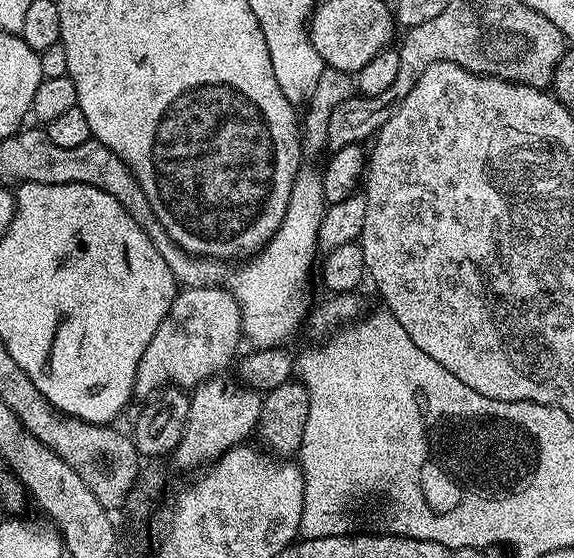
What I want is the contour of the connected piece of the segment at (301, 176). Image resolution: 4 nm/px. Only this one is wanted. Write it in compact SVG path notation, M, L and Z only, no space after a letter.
M303 170L294 179L292 197L288 197L288 209L284 213L284 221L280 229L276 229L274 236L267 241L265 247L257 252L244 267L231 274L228 279L228 289L242 306L242 334L247 340L251 339L255 348L282 347L285 339L290 339L298 331L298 326L303 326L308 315L306 299L302 296L302 286L306 283L306 274L310 266L315 266L316 256L319 254L318 234L320 221L324 217L328 204L322 188L322 176L317 170Z

